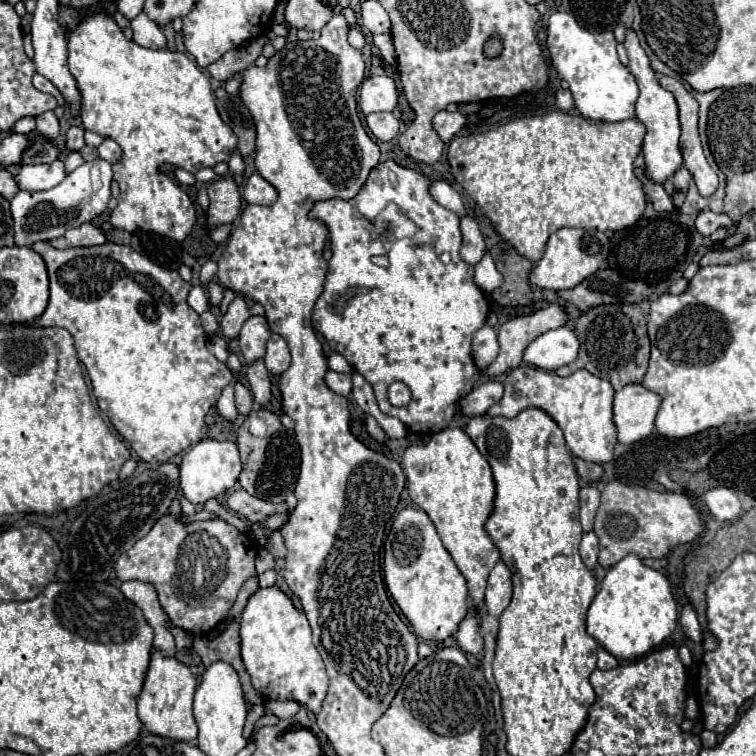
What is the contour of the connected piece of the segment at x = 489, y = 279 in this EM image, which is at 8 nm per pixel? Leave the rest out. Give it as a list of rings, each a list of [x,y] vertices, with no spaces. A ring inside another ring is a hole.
[[[486,254],[478,264],[476,264],[476,274],[474,274],[474,282],[478,284],[478,288],[486,294],[494,292],[500,284],[502,284],[502,274],[496,270],[492,258]]]

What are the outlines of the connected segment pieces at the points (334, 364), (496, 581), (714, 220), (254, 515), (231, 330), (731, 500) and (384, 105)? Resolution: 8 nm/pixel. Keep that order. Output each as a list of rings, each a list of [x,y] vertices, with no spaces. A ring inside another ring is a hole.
[[[330,354],[328,356],[328,366],[334,370],[334,372],[344,372],[344,374],[352,374],[354,372],[354,368],[340,356],[340,354]]]
[[[500,560],[488,578],[486,588],[486,608],[490,616],[500,616],[504,608],[512,600],[512,572],[508,572],[508,566]]]
[[[704,210],[698,214],[696,218],[696,230],[704,236],[710,236],[716,228],[732,228],[732,220],[722,212],[722,214],[714,214],[710,210]]]
[[[238,490],[238,492],[230,494],[226,504],[228,504],[230,510],[234,510],[236,514],[248,518],[250,522],[260,522],[260,520],[264,520],[266,516],[270,516],[274,512],[286,512],[286,502],[282,502],[282,504],[270,504],[266,500],[250,496],[244,490]]]
[[[236,298],[236,300],[230,304],[228,312],[222,316],[222,322],[220,322],[222,334],[224,334],[226,338],[230,338],[230,340],[238,338],[240,328],[242,328],[242,324],[248,320],[248,316],[250,316],[250,312],[248,312],[248,302],[246,302],[244,298]]]
[[[726,486],[710,488],[708,492],[702,494],[702,500],[708,506],[708,510],[712,512],[712,516],[720,522],[736,520],[742,514],[740,500],[732,488],[726,488]]]
[[[370,76],[360,88],[360,108],[364,114],[392,112],[398,104],[396,84],[390,76]]]

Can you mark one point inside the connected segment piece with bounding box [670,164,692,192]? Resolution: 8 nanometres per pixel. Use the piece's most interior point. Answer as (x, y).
(681, 177)

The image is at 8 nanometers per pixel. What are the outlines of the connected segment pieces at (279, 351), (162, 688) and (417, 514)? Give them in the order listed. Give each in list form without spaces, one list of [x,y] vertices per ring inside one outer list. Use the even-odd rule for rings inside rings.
[[[272,334],[266,344],[266,356],[264,356],[266,368],[272,374],[282,374],[290,366],[290,350],[286,340],[280,334]]]
[[[152,652],[150,666],[144,678],[142,694],[138,696],[138,718],[146,726],[146,730],[172,738],[194,742],[198,734],[198,726],[192,716],[192,696],[196,690],[196,678],[190,668],[172,656],[160,656],[160,652]]]
[[[404,508],[396,514],[394,524],[392,524],[393,541],[389,537],[384,543],[385,555],[383,558],[383,577],[390,596],[394,598],[394,602],[400,606],[400,610],[404,612],[404,616],[408,618],[412,632],[422,638],[422,640],[432,640],[432,642],[444,642],[446,638],[450,638],[456,628],[460,626],[460,620],[464,620],[464,616],[468,614],[468,590],[466,590],[466,580],[462,576],[462,572],[456,568],[450,552],[444,548],[432,520],[428,518],[428,514],[420,508]]]

